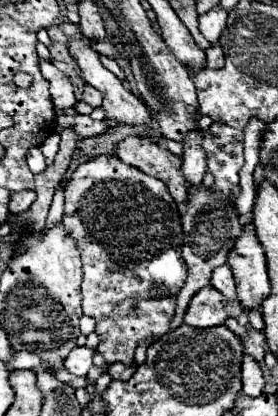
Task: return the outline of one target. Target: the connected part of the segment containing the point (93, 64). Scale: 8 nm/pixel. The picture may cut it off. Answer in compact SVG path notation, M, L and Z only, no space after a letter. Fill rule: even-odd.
M64 23L62 27L64 27L64 33L70 37L70 47L68 47L68 49L70 49L70 55L72 55L72 57L76 59L76 63L80 65L86 83L92 85L92 87L96 87L96 89L102 93L102 97L104 97L102 109L104 109L104 113L106 113L106 119L112 119L112 121L124 123L124 125L134 125L134 127L150 127L150 125L152 125L152 115L150 115L148 107L146 107L132 91L128 91L128 89L122 85L122 81L120 81L112 71L108 71L108 69L100 63L98 53L90 47L90 41L80 33L80 27L78 27L78 25L72 25L72 23Z

